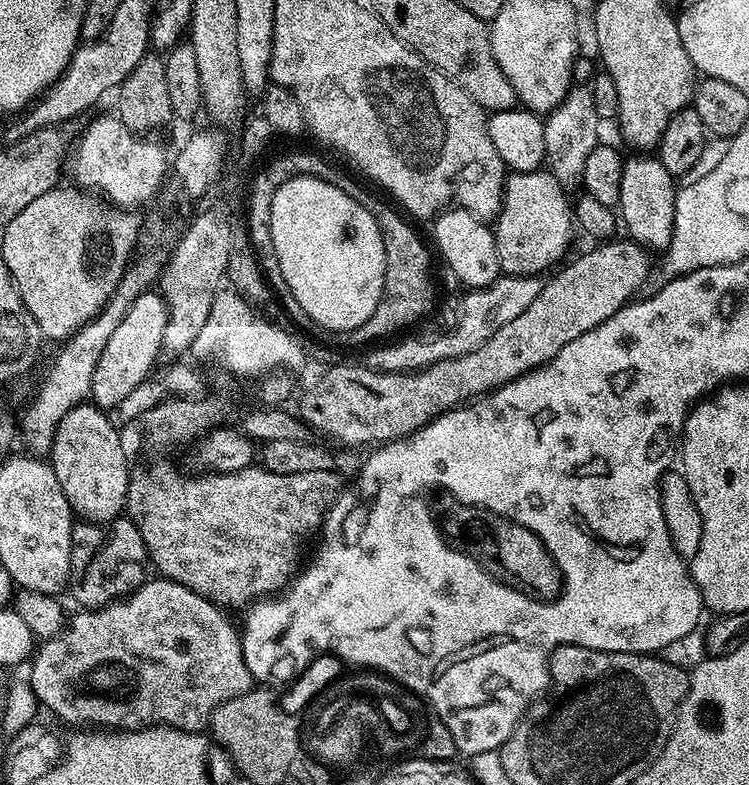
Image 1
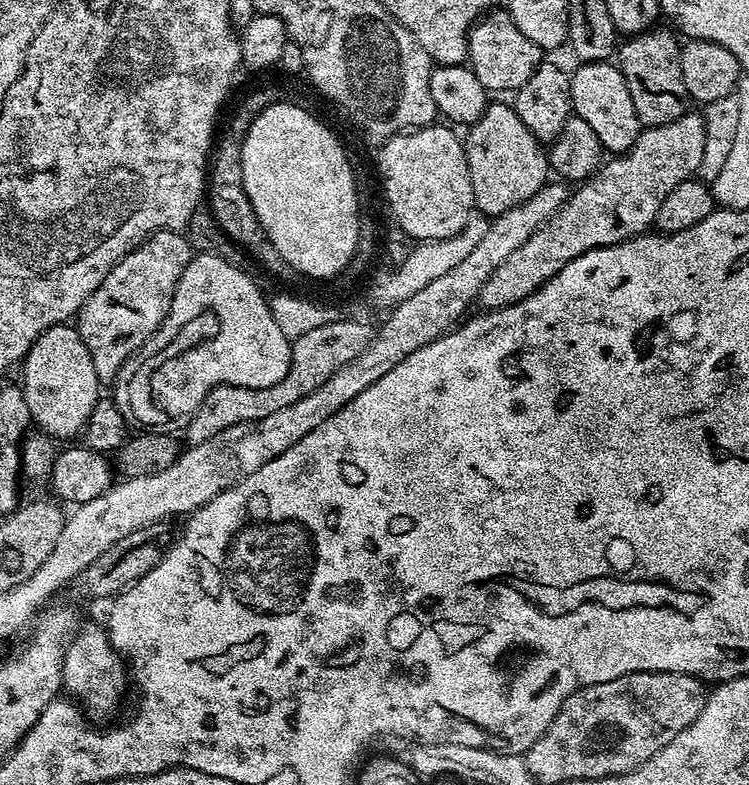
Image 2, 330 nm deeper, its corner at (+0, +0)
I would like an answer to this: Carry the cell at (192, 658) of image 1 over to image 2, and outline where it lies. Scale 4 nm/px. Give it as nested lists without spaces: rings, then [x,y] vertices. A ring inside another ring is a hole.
[[[96,624],[90,625],[89,628],[81,627],[72,637],[64,655],[62,674],[64,675],[63,691],[80,705],[84,715],[93,722],[111,721],[108,719],[119,710],[120,703],[124,700],[128,680],[130,684],[124,656],[114,647],[107,631]]]

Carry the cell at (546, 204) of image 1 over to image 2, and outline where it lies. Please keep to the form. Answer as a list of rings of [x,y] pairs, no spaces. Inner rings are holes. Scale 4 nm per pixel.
[[[489,103],[467,132],[468,137],[465,135],[462,143],[477,213],[489,218],[501,216],[506,210],[526,202],[526,198],[534,198],[534,194],[538,194],[538,190],[549,183],[548,153],[541,141],[536,140],[530,130],[526,130],[511,103]]]

